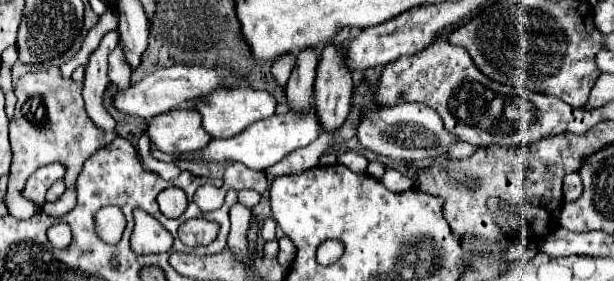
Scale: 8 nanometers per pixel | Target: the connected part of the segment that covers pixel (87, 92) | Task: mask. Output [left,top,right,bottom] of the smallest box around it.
[82,30,118,130]

